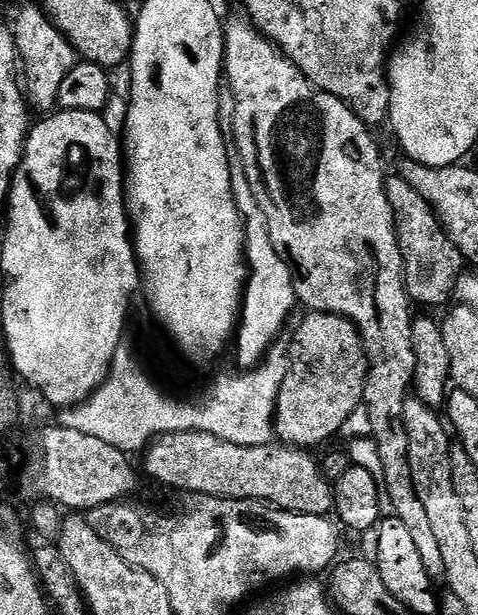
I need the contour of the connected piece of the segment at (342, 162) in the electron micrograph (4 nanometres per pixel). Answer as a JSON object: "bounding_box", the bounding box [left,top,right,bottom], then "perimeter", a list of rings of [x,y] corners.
{"bounding_box":[223,16,445,580],"perimeter":[[[240,16],[240,18],[231,18],[226,19],[224,28],[223,28],[223,69],[225,71],[225,82],[231,85],[231,94],[235,97],[235,138],[239,141],[239,148],[237,148],[237,154],[240,159],[243,161],[243,166],[245,170],[245,176],[249,180],[249,186],[252,189],[252,194],[257,200],[257,204],[261,212],[264,213],[264,220],[265,224],[267,225],[267,229],[265,231],[268,242],[273,244],[273,248],[277,253],[281,255],[285,255],[292,271],[294,274],[293,281],[295,283],[295,296],[298,302],[298,305],[301,307],[308,306],[306,309],[311,312],[318,312],[320,314],[336,314],[337,316],[341,316],[342,318],[347,318],[351,321],[352,324],[359,330],[360,336],[363,338],[363,346],[367,349],[367,364],[368,364],[368,372],[367,372],[367,379],[365,380],[365,392],[363,393],[363,401],[362,405],[365,407],[367,406],[367,422],[371,425],[371,430],[369,430],[369,437],[375,441],[377,444],[377,456],[381,456],[381,490],[382,493],[385,495],[385,502],[391,505],[390,513],[395,517],[397,520],[401,520],[401,524],[405,524],[405,529],[407,529],[411,535],[411,539],[413,540],[414,547],[417,548],[418,555],[421,556],[421,564],[425,566],[425,572],[429,574],[429,576],[433,580],[439,580],[443,578],[443,573],[445,572],[445,560],[441,557],[441,548],[437,545],[437,539],[435,539],[435,535],[433,533],[433,527],[429,524],[429,516],[425,513],[425,508],[421,505],[421,500],[417,500],[417,488],[413,488],[413,468],[409,468],[409,436],[405,432],[405,420],[403,419],[403,405],[405,404],[405,400],[409,396],[409,391],[412,389],[414,380],[415,380],[415,357],[413,356],[413,332],[411,331],[411,323],[413,321],[413,313],[411,314],[411,309],[413,309],[412,303],[409,301],[407,297],[407,284],[403,281],[403,257],[401,256],[401,248],[399,247],[399,237],[397,236],[397,232],[395,231],[395,213],[393,212],[393,208],[389,204],[389,196],[387,195],[387,183],[385,181],[385,173],[383,174],[383,158],[379,155],[379,146],[375,143],[375,138],[372,131],[369,129],[367,125],[365,125],[360,118],[354,114],[354,112],[348,108],[348,106],[341,101],[340,98],[337,96],[333,96],[332,94],[326,94],[323,90],[319,90],[311,83],[311,81],[301,73],[299,69],[293,65],[285,55],[283,55],[280,51],[278,46],[274,46],[271,41],[264,35],[262,32],[257,29],[255,25],[251,23],[251,19],[246,16]]]}

